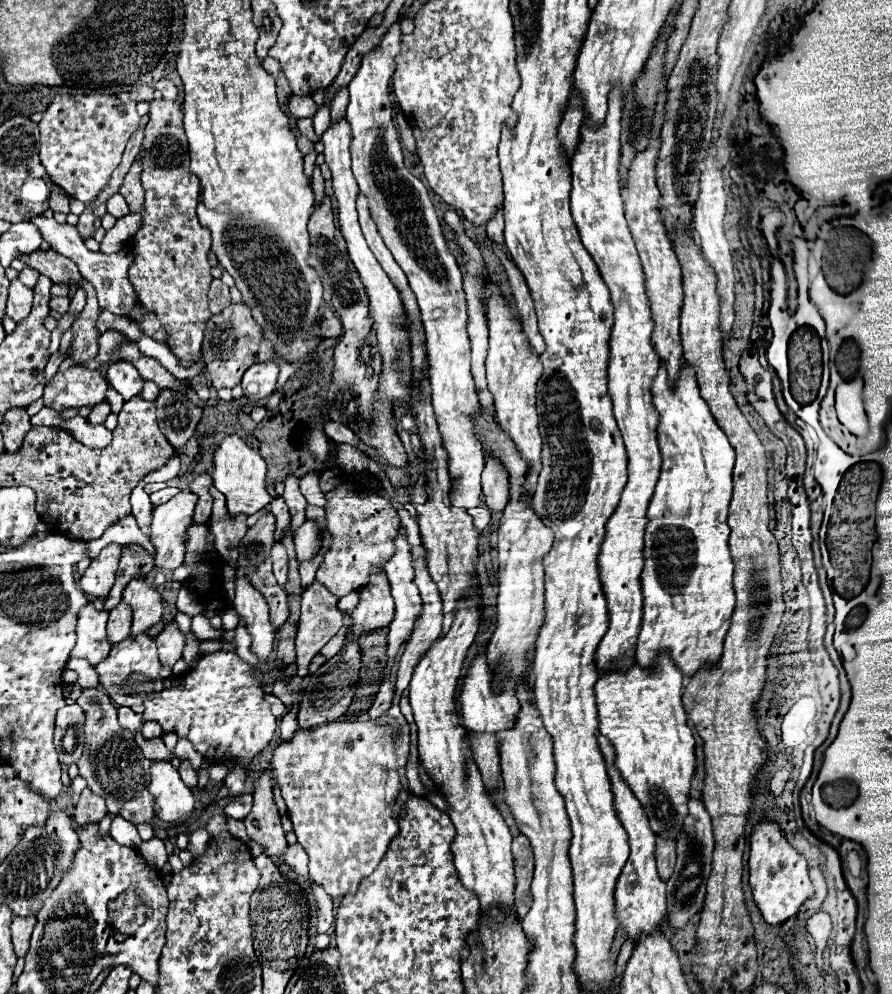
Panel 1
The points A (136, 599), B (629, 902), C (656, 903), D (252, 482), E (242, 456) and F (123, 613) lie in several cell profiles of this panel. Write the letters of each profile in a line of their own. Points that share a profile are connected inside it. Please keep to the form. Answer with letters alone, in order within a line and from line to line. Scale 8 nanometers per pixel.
A
B C
D E
F

